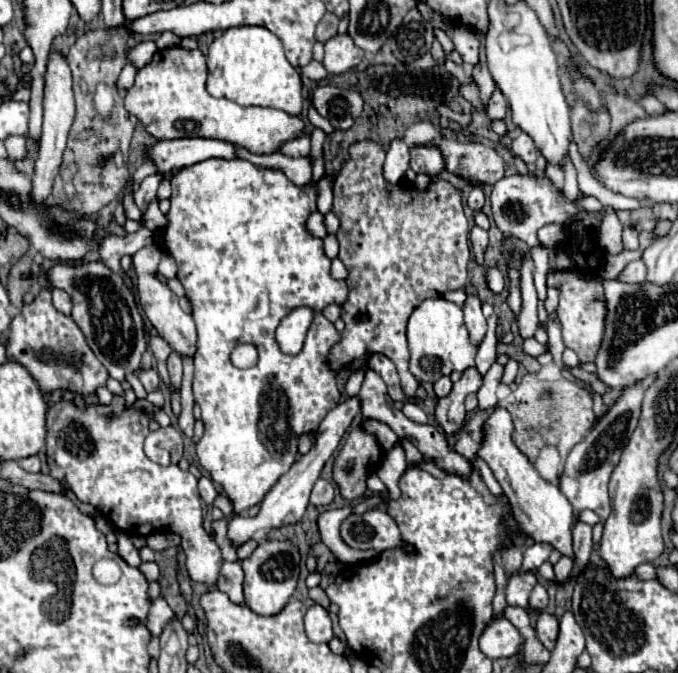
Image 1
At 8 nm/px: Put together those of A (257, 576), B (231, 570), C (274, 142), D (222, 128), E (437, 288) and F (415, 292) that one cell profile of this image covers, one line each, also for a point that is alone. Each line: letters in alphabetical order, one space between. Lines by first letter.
A
B
C D
E F

